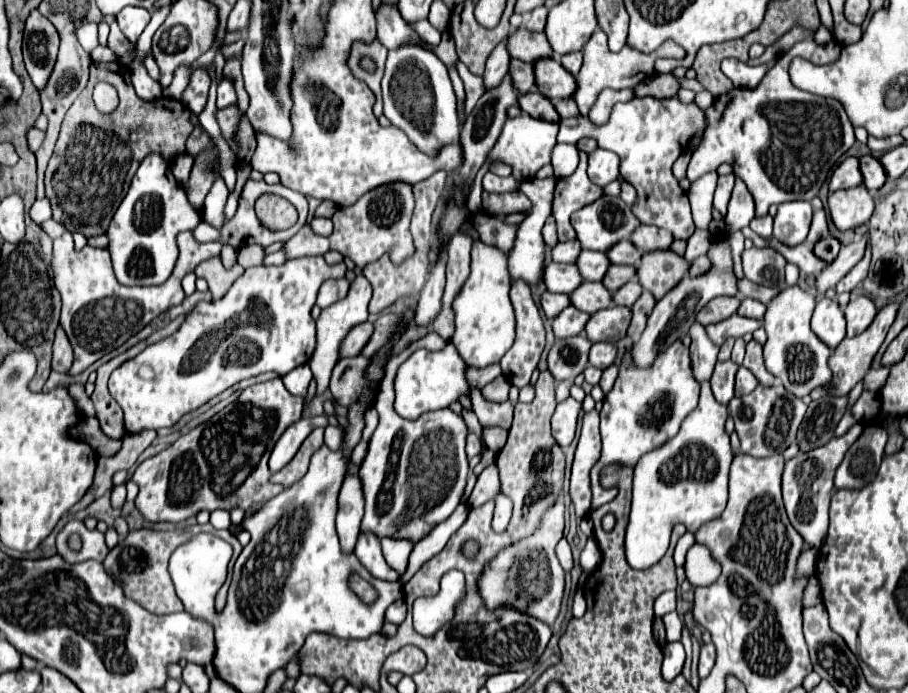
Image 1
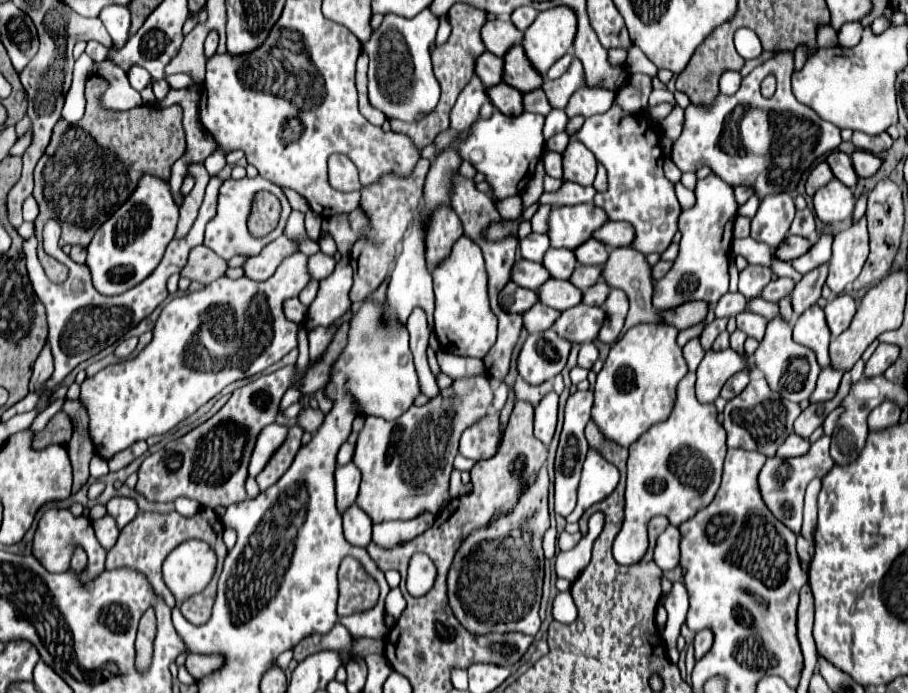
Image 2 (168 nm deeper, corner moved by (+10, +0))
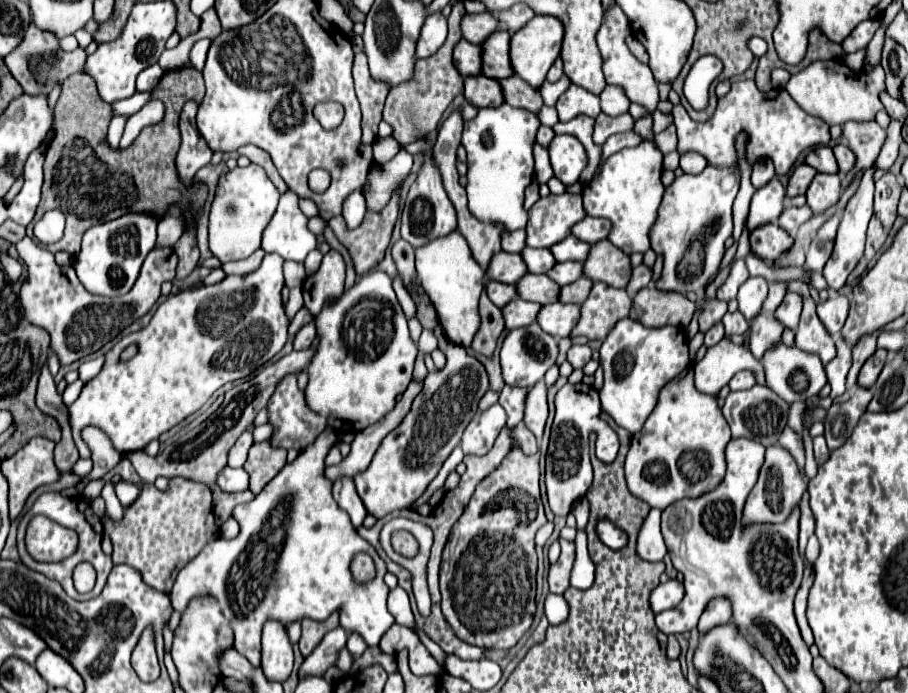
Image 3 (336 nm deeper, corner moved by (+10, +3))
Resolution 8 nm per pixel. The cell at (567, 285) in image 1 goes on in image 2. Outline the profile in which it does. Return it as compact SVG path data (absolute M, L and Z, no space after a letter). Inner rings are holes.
M533 261L515 263L515 269L511 273L511 281L515 281L525 289L535 289L535 291L549 279L551 279L551 273L545 269L545 265L533 263Z

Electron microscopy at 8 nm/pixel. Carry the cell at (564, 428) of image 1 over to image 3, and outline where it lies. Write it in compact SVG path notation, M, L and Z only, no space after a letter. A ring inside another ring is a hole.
M539 380L527 392L523 422L537 436L537 440L541 440L545 420L547 420L547 386L545 386L543 380Z

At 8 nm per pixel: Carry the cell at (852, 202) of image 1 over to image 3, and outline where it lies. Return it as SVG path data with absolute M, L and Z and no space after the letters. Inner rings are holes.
M815 174L807 188L807 204L815 214L835 206L841 196L841 180L837 174Z

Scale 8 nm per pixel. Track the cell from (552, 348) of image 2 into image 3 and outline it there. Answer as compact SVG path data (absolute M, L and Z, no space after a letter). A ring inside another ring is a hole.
M537 322L525 326L525 328L515 328L509 330L503 346L501 346L501 368L503 368L503 380L509 386L517 388L529 388L535 382L539 382L545 372L555 364L557 360L557 342L553 336L543 332Z

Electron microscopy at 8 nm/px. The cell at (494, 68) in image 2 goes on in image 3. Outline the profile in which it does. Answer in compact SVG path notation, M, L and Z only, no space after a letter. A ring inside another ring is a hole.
M461 38L453 48L453 58L455 58L455 68L459 70L461 76L479 74L479 46Z

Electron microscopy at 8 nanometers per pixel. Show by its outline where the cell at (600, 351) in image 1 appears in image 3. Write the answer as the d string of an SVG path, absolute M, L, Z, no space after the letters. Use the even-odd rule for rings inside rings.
M573 344L567 352L567 360L571 362L573 368L583 368L589 360L591 360L591 348L589 346L579 346L579 344Z

